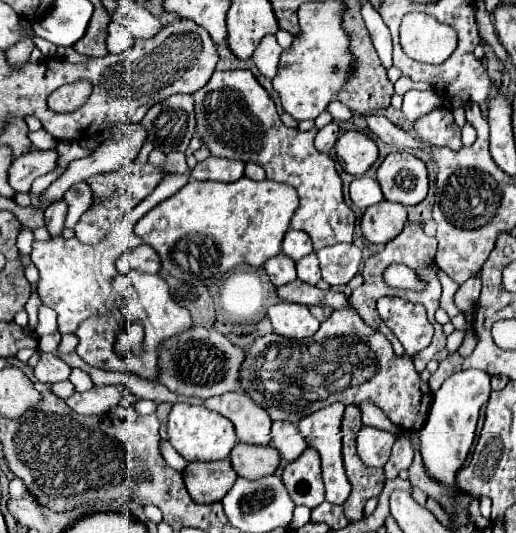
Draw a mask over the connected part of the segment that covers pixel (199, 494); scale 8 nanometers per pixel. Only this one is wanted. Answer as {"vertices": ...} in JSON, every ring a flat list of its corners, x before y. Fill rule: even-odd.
{"vertices":[[230,460,188,462,182,476,192,500,198,504,220,502,222,494,226,494,238,478]]}

